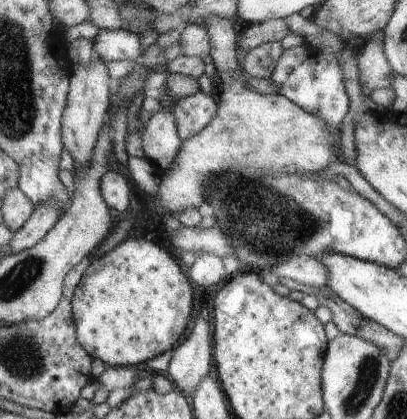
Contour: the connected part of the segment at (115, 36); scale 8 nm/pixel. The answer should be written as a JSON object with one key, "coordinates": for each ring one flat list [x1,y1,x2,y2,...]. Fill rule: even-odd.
{"coordinates":[[102,29,92,39,92,46,98,60,107,63,121,61,130,66,140,61,140,38,138,33,128,32,126,29]]}

